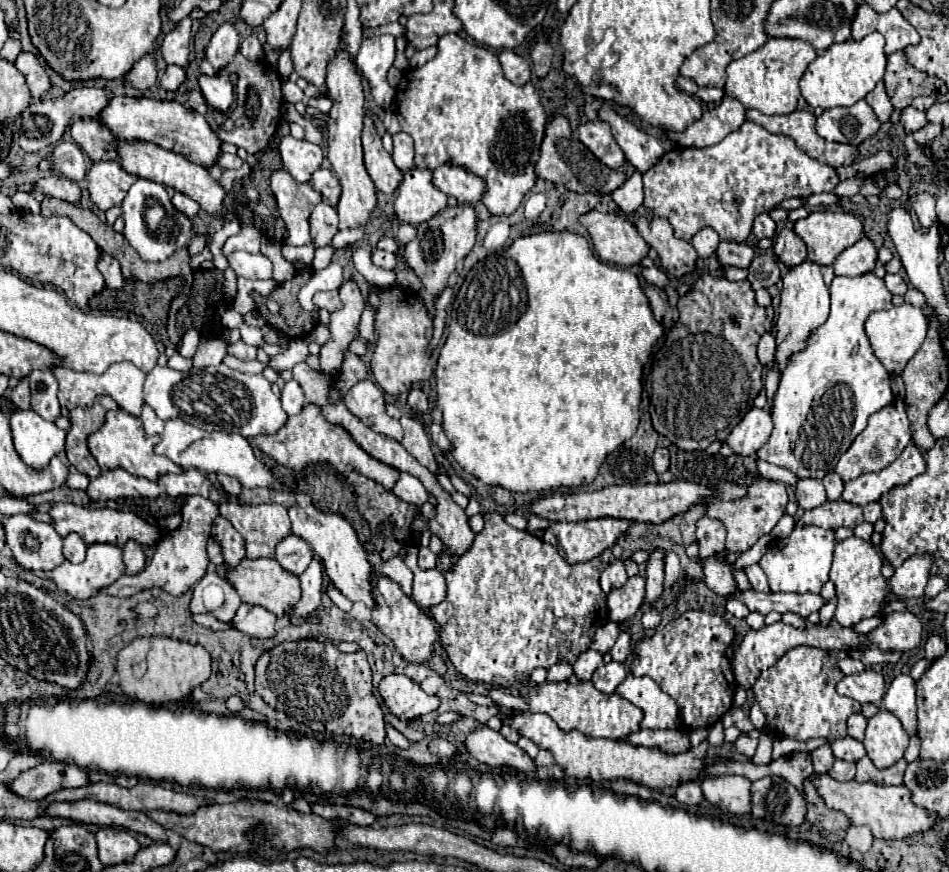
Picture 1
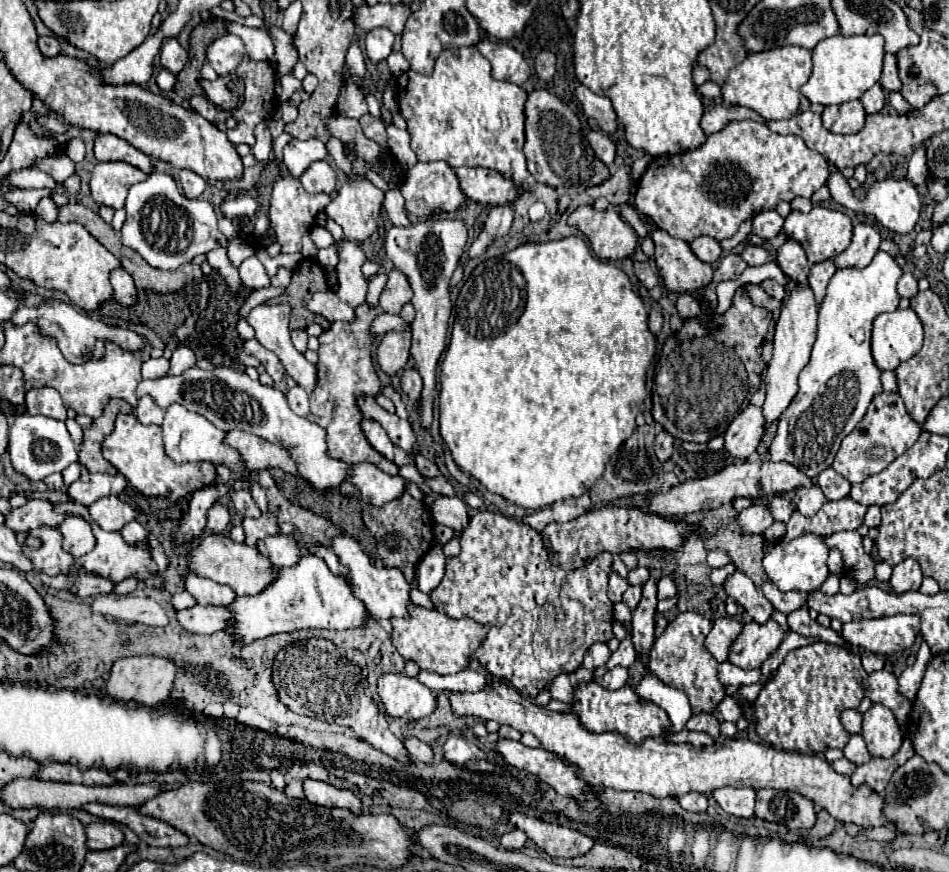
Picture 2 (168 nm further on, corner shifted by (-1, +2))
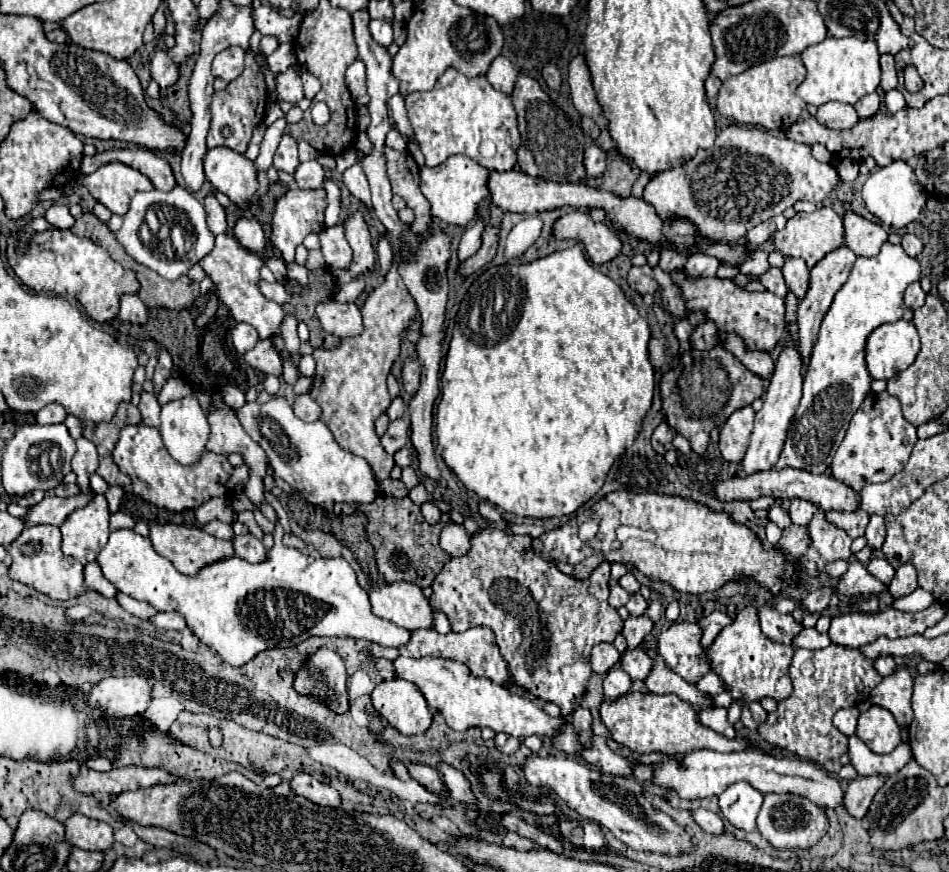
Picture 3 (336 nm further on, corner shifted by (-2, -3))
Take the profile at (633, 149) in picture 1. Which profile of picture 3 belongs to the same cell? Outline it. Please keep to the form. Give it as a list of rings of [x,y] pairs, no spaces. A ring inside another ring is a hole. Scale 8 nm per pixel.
[[[583,54],[575,56],[569,62],[569,88],[571,88],[571,100],[573,100],[575,110],[581,116],[593,118],[599,128],[607,128],[607,118],[603,116],[601,106],[595,98],[589,68],[587,68],[587,62],[585,62]]]

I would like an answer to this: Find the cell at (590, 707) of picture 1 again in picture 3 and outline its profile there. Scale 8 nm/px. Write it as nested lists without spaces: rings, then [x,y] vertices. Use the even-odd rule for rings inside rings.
[[[629,692],[617,702],[601,704],[601,720],[609,728],[613,740],[631,748],[637,754],[661,752],[667,758],[675,760],[693,750],[749,750],[751,744],[747,738],[727,738],[719,732],[699,724],[699,712],[685,700],[675,694],[641,694]]]

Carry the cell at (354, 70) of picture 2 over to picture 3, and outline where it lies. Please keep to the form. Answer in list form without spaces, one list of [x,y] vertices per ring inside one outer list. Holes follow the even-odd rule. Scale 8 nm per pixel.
[[[359,58],[347,68],[347,86],[351,92],[351,98],[359,104],[359,106],[367,106],[367,86],[365,86],[365,66],[363,62],[359,62]]]

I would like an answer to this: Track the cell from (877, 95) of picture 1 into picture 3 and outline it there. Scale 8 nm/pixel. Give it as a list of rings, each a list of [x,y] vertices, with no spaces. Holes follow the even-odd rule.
[[[877,92],[859,98],[857,104],[855,104],[855,110],[857,110],[859,118],[869,118],[869,116],[877,114],[877,110],[879,110],[879,102],[881,102],[881,100],[879,100],[879,94],[877,94]]]

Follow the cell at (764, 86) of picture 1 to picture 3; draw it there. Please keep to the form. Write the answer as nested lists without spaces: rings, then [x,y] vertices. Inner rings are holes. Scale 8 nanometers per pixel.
[[[783,56],[757,64],[723,82],[717,94],[717,110],[735,124],[759,126],[765,130],[789,130],[805,108],[805,102],[795,92],[805,74],[807,72],[799,56]]]

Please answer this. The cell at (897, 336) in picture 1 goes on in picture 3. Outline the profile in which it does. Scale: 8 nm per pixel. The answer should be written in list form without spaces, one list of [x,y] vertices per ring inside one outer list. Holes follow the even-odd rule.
[[[897,320],[875,328],[865,344],[867,372],[875,380],[889,380],[909,368],[919,352],[919,336],[913,322]]]

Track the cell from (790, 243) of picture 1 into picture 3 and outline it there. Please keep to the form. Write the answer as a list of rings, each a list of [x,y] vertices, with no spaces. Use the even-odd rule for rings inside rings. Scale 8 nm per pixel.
[[[787,258],[783,266],[787,288],[801,300],[809,288],[809,268],[801,258]]]

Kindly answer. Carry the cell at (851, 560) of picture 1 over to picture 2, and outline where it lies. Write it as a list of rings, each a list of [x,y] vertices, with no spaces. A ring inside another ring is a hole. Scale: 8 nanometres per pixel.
[[[840,531],[828,537],[832,547],[838,547],[844,561],[844,571],[856,581],[856,589],[862,589],[876,577],[876,561],[864,551],[862,537],[856,531]]]

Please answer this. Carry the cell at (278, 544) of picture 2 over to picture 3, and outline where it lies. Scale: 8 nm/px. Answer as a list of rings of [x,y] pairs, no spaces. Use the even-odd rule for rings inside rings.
[[[245,534],[245,536],[233,536],[231,540],[233,548],[235,548],[235,556],[247,560],[247,562],[261,562],[265,558],[265,548],[261,544],[261,540],[257,540],[253,534]]]

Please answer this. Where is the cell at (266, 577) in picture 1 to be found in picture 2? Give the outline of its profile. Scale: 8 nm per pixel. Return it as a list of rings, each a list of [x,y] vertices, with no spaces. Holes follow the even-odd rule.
[[[204,535],[190,551],[190,567],[196,575],[208,577],[216,583],[224,583],[236,591],[236,595],[258,595],[276,581],[276,567],[258,549],[250,549],[244,543],[234,543],[224,535]]]

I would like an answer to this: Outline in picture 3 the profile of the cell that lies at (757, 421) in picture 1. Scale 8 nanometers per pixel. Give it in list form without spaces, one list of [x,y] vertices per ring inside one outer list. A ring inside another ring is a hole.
[[[751,406],[735,410],[719,432],[719,450],[725,460],[741,462],[747,452],[747,442],[753,430],[755,410]]]

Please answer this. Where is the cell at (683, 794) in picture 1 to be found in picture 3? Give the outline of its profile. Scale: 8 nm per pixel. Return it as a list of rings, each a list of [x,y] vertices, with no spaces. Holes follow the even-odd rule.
[[[695,810],[695,812],[693,812],[693,818],[695,818],[695,822],[697,822],[707,834],[721,836],[721,834],[725,832],[723,820],[721,820],[719,814],[715,814],[715,812],[709,812],[709,810]]]

